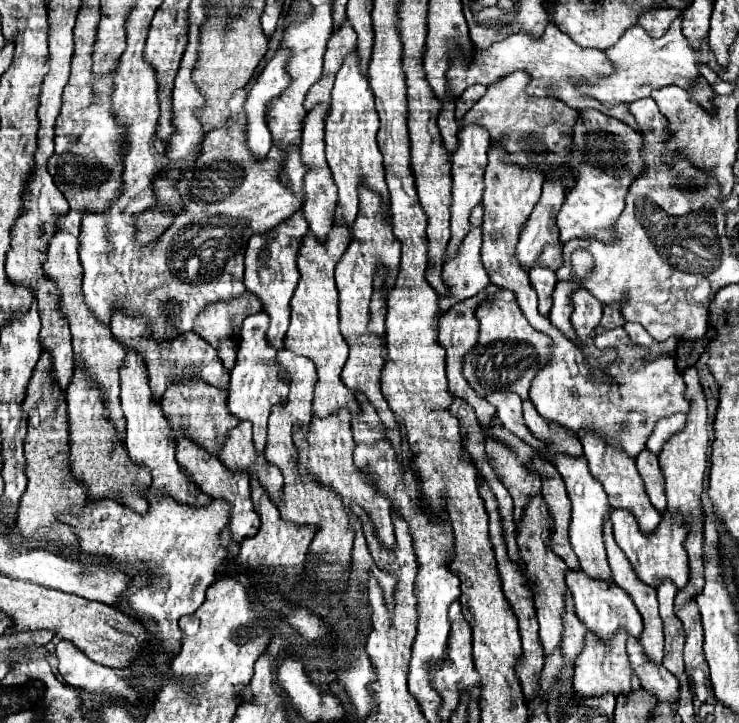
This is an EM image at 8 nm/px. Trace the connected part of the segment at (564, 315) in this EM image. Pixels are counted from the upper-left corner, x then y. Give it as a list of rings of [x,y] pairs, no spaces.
[[[558,281],[556,289],[554,289],[554,305],[550,311],[550,321],[554,327],[558,327],[568,339],[572,339],[574,343],[578,343],[572,323],[570,323],[570,295],[574,293],[574,287],[582,287],[580,283],[570,283],[570,281]]]

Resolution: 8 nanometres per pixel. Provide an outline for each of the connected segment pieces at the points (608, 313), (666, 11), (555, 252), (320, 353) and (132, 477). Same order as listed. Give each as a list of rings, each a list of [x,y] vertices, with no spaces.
[[[610,305],[604,307],[604,317],[602,317],[602,325],[624,325],[626,321],[622,319],[622,313],[618,311],[618,307]]]
[[[662,7],[662,11],[646,11],[646,15],[642,15],[642,21],[638,19],[638,25],[646,31],[650,31],[650,35],[658,37],[662,33],[666,33],[666,27],[670,27],[670,23],[678,17],[678,9],[676,7]]]
[[[558,243],[558,247],[546,247],[546,251],[542,251],[538,263],[542,263],[542,267],[550,267],[552,271],[556,271],[562,265],[562,245]]]
[[[342,227],[330,229],[330,239],[326,243],[314,243],[314,235],[306,235],[302,239],[302,251],[298,255],[298,271],[300,283],[290,299],[290,327],[284,337],[284,349],[294,351],[294,355],[302,355],[316,365],[318,383],[312,401],[312,413],[316,417],[328,417],[336,413],[340,407],[348,407],[352,413],[358,413],[356,397],[340,379],[342,367],[348,359],[348,345],[338,327],[338,291],[334,283],[334,267],[338,259],[344,255],[350,243],[350,231],[342,231]]]
[[[74,367],[74,379],[66,389],[66,401],[70,417],[70,469],[88,485],[88,497],[94,501],[110,497],[126,503],[138,513],[146,513],[148,501],[142,493],[150,487],[150,471],[142,471],[142,467],[134,467],[134,463],[130,463],[124,443],[118,443],[114,427],[110,427],[110,421],[106,419],[102,391],[98,391],[98,387],[90,387],[90,383],[86,383],[86,375],[82,375],[78,367]]]

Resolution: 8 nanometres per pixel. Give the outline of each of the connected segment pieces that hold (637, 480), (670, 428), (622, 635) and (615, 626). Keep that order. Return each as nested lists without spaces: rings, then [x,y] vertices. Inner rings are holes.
[[[582,431],[582,435],[578,435],[578,437],[584,445],[584,455],[588,457],[590,473],[604,485],[604,491],[610,499],[612,509],[624,507],[624,509],[632,511],[644,533],[654,531],[658,527],[662,515],[658,511],[654,511],[654,505],[650,503],[646,489],[642,487],[642,477],[638,475],[636,461],[630,459],[630,455],[622,455],[622,451],[614,451],[614,447],[606,447],[606,443],[602,443],[602,439],[598,439],[598,435],[590,435],[590,431]]]
[[[676,413],[676,415],[660,419],[656,423],[656,427],[654,427],[654,433],[650,435],[650,439],[646,443],[646,449],[654,451],[654,453],[660,453],[662,445],[668,441],[668,437],[672,437],[678,431],[682,431],[684,423],[686,423],[686,415],[684,413]]]
[[[618,631],[618,635],[614,635],[614,639],[610,639],[610,647],[606,647],[606,643],[598,643],[598,639],[594,639],[594,635],[586,633],[584,637],[584,649],[580,651],[578,659],[574,661],[576,673],[574,673],[574,691],[584,697],[598,697],[604,693],[630,693],[632,691],[632,667],[626,650],[626,631]]]
[[[568,571],[566,573],[566,585],[574,595],[576,613],[588,627],[588,631],[596,633],[600,639],[610,639],[618,629],[626,629],[630,635],[640,639],[642,633],[642,617],[630,599],[626,591],[622,591],[616,583],[602,583],[598,579],[590,579],[586,573],[580,571]]]

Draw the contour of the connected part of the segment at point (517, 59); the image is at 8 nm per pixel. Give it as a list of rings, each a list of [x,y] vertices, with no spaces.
[[[546,25],[546,31],[542,33],[542,39],[530,39],[530,35],[514,33],[506,37],[504,41],[494,43],[486,51],[474,51],[474,59],[470,63],[462,63],[462,55],[454,55],[454,63],[450,63],[448,79],[450,79],[450,97],[458,99],[470,85],[492,85],[496,79],[514,73],[514,71],[526,71],[530,75],[530,93],[538,97],[554,95],[556,99],[564,101],[572,109],[598,109],[610,117],[616,117],[630,125],[632,129],[638,129],[632,113],[628,111],[628,105],[616,105],[616,107],[602,107],[596,99],[580,97],[576,83],[596,83],[596,75],[608,75],[612,73],[612,63],[600,49],[582,49],[576,45],[566,33],[562,33],[556,25]]]

